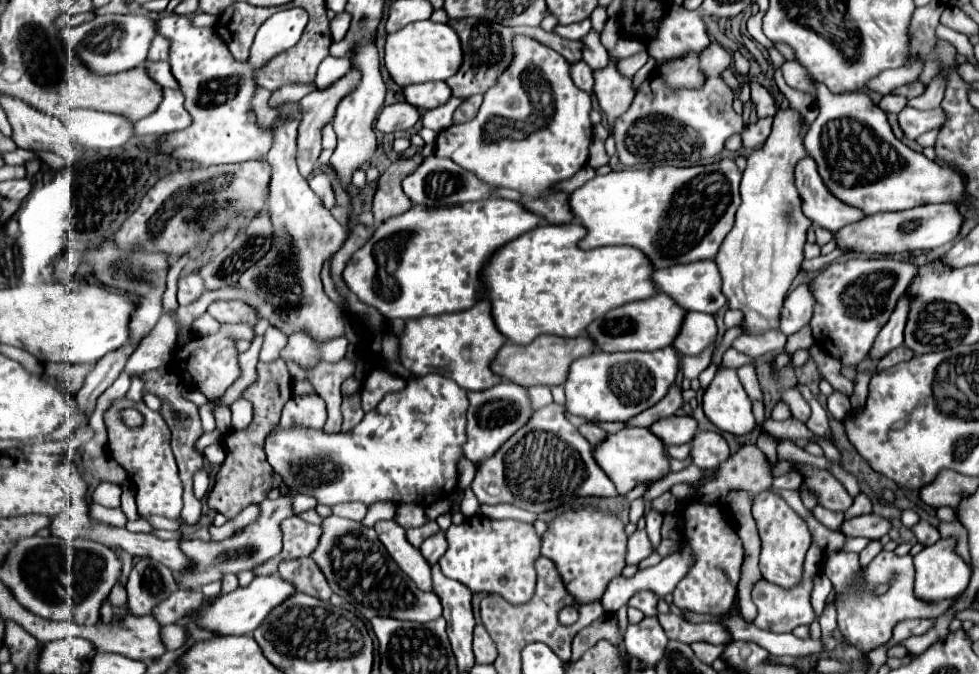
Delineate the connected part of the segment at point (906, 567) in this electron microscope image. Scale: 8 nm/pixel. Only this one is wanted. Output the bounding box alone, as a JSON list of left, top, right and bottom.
[837,551,957,649]

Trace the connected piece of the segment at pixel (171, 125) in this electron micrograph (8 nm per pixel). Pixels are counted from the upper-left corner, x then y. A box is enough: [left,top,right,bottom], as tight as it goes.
[135,89,189,135]

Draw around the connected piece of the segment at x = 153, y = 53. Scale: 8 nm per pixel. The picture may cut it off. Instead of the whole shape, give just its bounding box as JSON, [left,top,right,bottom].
[149,37,169,61]

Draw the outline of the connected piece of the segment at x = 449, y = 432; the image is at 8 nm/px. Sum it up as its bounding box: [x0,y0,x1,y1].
[265,373,467,505]

